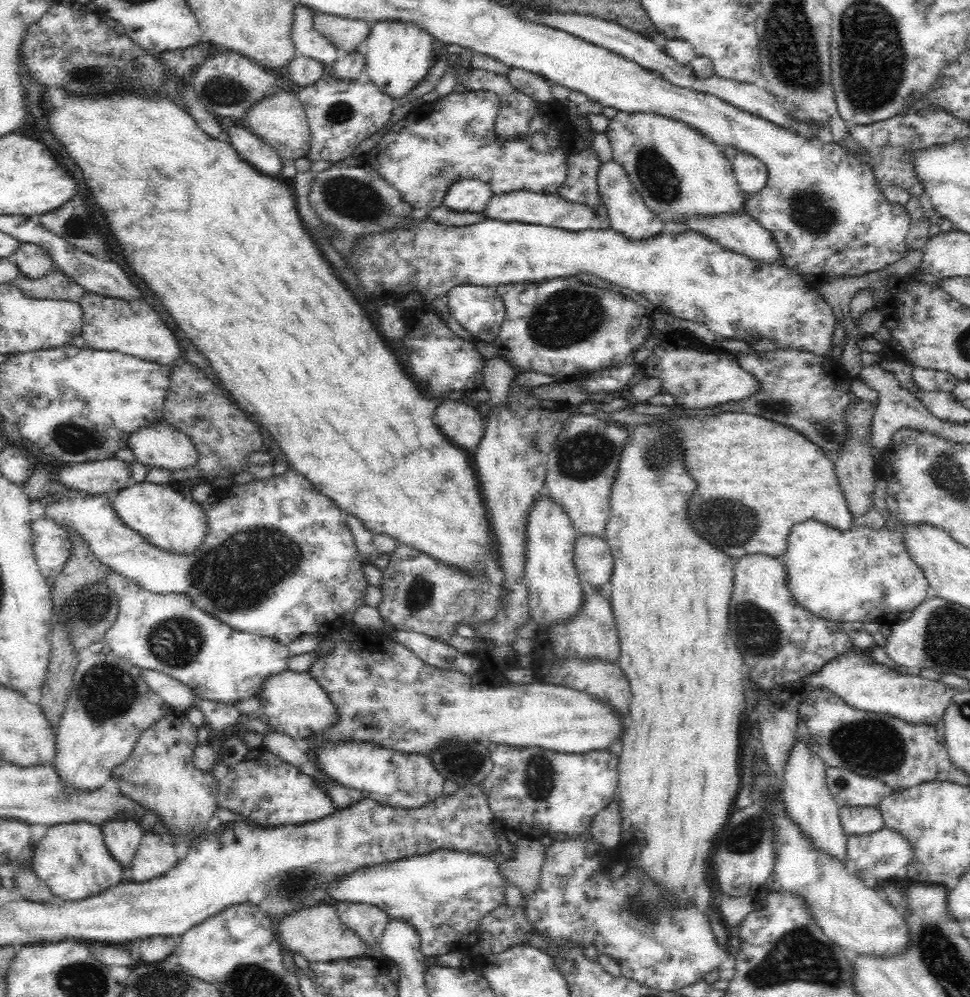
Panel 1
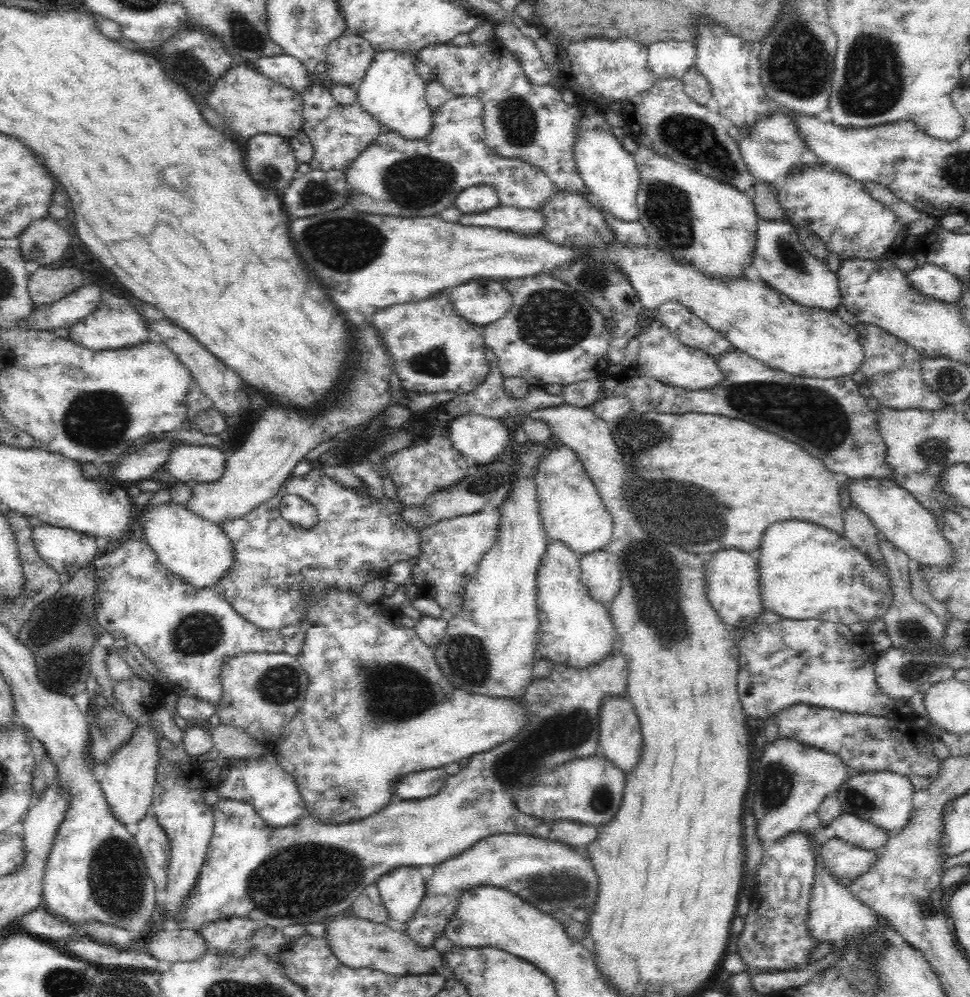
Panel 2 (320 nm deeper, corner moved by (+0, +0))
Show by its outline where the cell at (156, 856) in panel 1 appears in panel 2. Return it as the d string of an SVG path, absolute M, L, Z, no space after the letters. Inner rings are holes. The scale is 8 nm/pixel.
M150 808L144 818L137 822L135 839L158 891L164 891L168 878L171 846L168 835L160 826L156 815Z

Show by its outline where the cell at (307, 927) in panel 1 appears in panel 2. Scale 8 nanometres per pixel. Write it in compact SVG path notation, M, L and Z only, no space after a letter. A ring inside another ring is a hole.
M342 914L329 922L326 935L339 962L352 969L374 970L393 977L403 977L440 975L445 967L440 951L433 946L420 946L403 927L390 923L376 923Z

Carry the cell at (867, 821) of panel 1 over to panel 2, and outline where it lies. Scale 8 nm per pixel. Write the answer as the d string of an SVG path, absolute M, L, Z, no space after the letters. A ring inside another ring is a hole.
M844 812L831 822L831 826L836 838L862 850L880 851L889 837L879 826Z

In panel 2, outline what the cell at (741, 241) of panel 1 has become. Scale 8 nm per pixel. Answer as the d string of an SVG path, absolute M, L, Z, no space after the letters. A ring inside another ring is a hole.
M764 221L757 225L757 245L753 254L754 268L762 281L788 297L796 304L813 309L837 313L842 304L837 275L823 260L809 254L803 245L801 234L782 221Z

